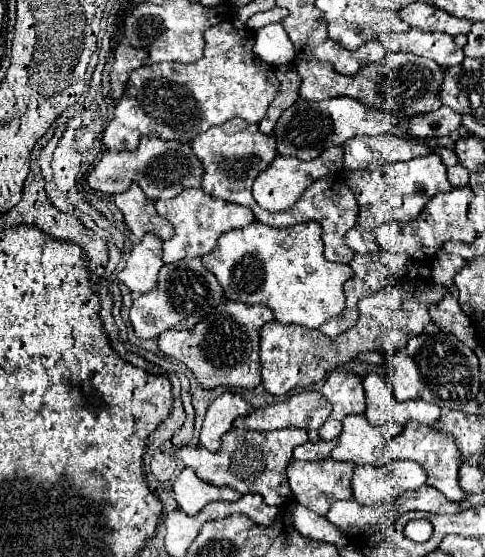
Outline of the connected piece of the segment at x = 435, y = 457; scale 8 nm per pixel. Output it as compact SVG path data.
M407 423L403 433L399 437L395 437L387 447L387 457L389 459L411 459L417 461L425 471L427 471L427 483L431 483L433 487L437 487L447 499L451 501L463 501L467 497L467 493L459 487L459 463L463 461L459 455L459 449L453 443L451 435L439 433L429 425L421 425L421 423Z

